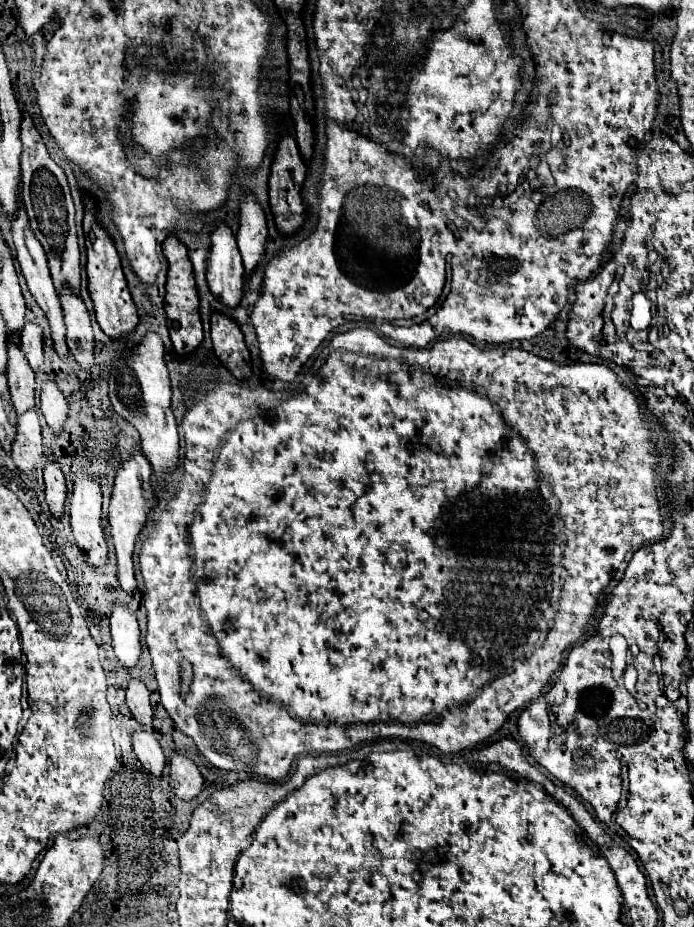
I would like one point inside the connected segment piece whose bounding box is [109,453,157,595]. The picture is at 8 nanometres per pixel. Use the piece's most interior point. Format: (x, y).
(133, 496)

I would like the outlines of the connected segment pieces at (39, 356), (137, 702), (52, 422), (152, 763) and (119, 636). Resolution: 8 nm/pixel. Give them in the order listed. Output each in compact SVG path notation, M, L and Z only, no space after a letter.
M27 323L23 333L21 333L21 351L25 353L29 365L33 371L39 369L39 365L43 363L43 337L41 337L41 329L33 323Z
M131 679L127 687L127 707L135 721L139 721L143 727L151 725L153 711L149 705L149 691L139 679Z
M47 381L41 391L41 413L47 421L47 425L55 431L55 435L63 433L63 425L69 415L69 403L65 395L57 389L53 381Z
M139 731L133 735L133 749L135 749L135 755L141 761L143 769L149 775L153 775L153 777L163 775L165 755L149 731Z
M117 605L111 615L113 653L123 669L133 669L141 657L141 635L137 619L129 613L127 605Z

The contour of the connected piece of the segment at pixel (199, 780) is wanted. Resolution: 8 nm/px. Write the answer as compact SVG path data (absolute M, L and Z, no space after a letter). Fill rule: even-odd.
M173 755L169 763L169 783L173 793L183 801L195 799L203 789L203 777L197 765L185 755Z

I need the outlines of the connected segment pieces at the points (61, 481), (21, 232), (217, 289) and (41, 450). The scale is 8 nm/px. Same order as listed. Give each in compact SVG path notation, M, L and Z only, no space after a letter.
M49 461L45 465L45 497L49 511L55 519L61 519L65 515L65 499L67 499L67 485L65 477L55 461Z
M21 207L21 211L17 211L17 219L13 219L13 243L17 247L17 261L21 265L21 273L27 281L27 287L29 287L31 295L35 297L35 301L39 303L39 307L45 311L45 315L49 319L53 347L63 359L67 359L69 357L69 347L65 343L65 323L63 323L63 309L61 309L61 303L59 303L59 295L53 291L53 281L49 279L49 267L45 267L45 253L41 251L41 243L37 243L37 239L33 237L33 231L29 231L29 219L25 219L25 209L23 207Z
M223 223L211 233L207 261L209 291L227 307L237 307L243 297L243 263L231 229Z
M27 411L19 417L19 431L17 439L13 441L11 457L15 461L15 467L23 473L33 473L43 467L41 457L45 459L45 447L39 417L35 411Z

